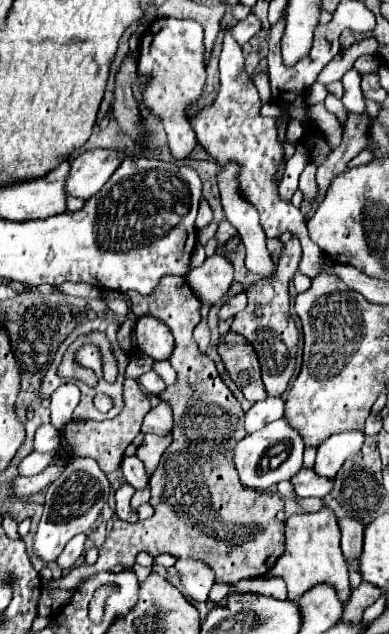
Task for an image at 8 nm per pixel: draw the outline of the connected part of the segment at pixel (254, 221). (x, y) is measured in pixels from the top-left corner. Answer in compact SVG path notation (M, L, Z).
M226 165L226 167L220 167L218 169L218 185L220 185L220 195L222 195L222 207L224 207L224 213L226 213L226 219L238 229L240 237L242 237L242 243L246 247L246 269L250 273L256 273L264 279L270 279L274 277L274 261L266 249L266 235L264 235L264 229L260 227L260 221L258 221L258 211L246 201L240 197L240 191L238 191L238 165Z

